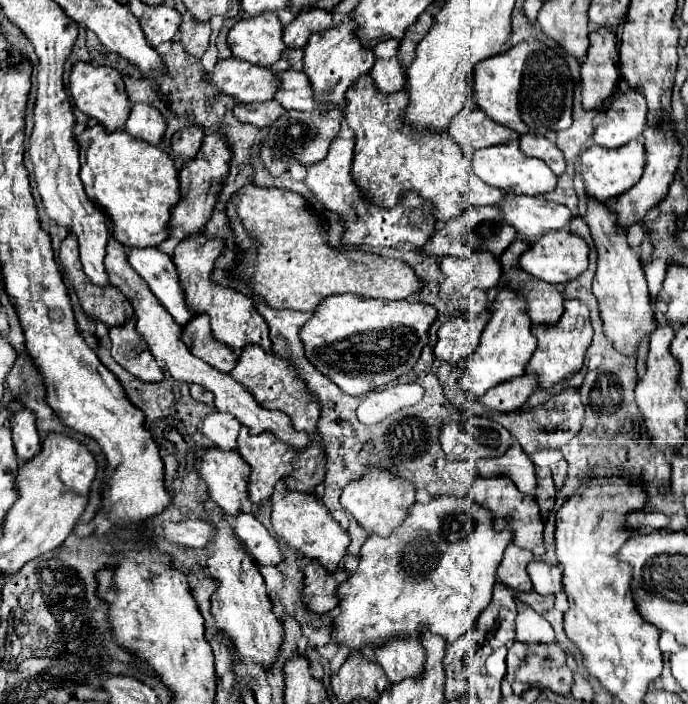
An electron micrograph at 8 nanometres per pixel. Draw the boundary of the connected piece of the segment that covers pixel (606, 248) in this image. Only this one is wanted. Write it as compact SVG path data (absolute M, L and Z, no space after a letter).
M586 197L586 213L582 215L582 219L586 221L590 235L594 239L594 245L598 249L594 295L600 305L604 333L620 353L638 355L642 339L656 329L654 319L652 319L652 299L648 293L642 265L634 249L628 245L626 233L620 233L620 229L616 229L616 217L608 213L606 203L592 201L592 197Z

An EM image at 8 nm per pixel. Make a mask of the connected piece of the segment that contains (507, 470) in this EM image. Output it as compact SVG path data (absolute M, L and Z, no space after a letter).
M512 443L510 449L500 457L476 461L476 469L480 477L500 477L500 475L512 477L512 481L522 493L532 495L536 491L534 463L518 443Z

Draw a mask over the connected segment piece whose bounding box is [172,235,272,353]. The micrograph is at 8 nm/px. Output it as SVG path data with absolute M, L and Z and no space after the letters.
M190 235L188 239L182 239L178 243L172 259L176 263L182 288L186 293L186 301L188 301L188 305L192 305L192 309L196 313L210 315L210 325L212 325L214 337L218 341L230 345L234 351L240 351L248 343L258 343L258 345L262 345L264 351L268 349L268 353L272 353L272 343L268 339L268 325L266 325L264 317L260 317L260 313L256 313L254 299L232 287L216 285L210 279L210 273L214 269L218 255L222 253L222 249L224 249L224 239L208 237L208 235Z

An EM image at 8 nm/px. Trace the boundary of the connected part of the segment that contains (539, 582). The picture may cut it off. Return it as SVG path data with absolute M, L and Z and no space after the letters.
M534 557L528 563L528 575L540 595L556 595L562 591L562 569L556 563L548 563L542 557Z

